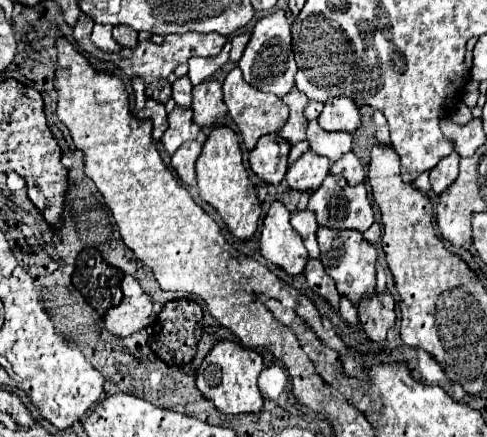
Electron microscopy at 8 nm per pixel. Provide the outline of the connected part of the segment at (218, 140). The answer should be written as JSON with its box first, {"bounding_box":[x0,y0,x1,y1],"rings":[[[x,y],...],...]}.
{"bounding_box":[197,125,261,239],"rings":[[[227,125],[213,127],[203,145],[203,151],[197,159],[197,187],[201,199],[219,211],[221,219],[237,239],[249,239],[255,233],[261,217],[257,189],[245,171],[237,133]]]}

